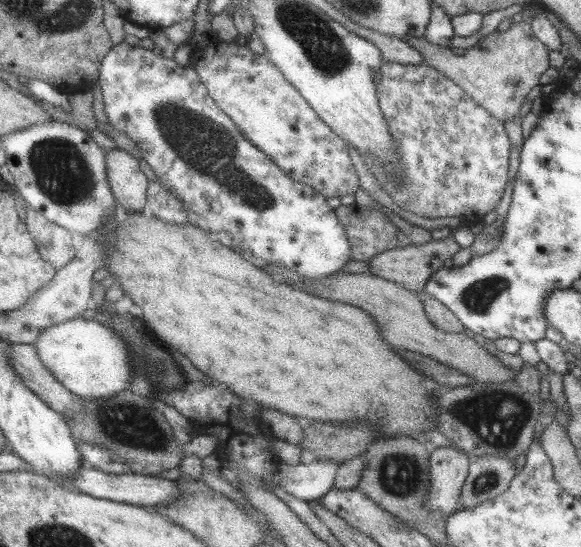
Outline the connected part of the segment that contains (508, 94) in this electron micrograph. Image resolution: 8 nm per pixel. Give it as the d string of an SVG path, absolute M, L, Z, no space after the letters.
M525 19L512 22L507 30L495 30L483 36L475 45L465 48L463 55L453 54L449 47L433 45L424 36L405 35L401 40L405 40L421 53L423 63L452 79L477 105L502 123L511 121L519 115L519 107L525 101L525 95L531 87L539 84L539 75L549 67L549 49L533 37L530 22Z

